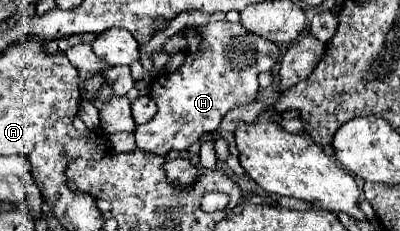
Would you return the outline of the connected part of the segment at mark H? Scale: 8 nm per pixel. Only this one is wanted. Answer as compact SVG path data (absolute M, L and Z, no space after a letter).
M219 20L207 26L185 28L183 38L187 40L183 66L167 74L167 78L155 80L149 96L159 110L151 122L135 130L137 148L157 156L165 156L171 150L185 152L203 132L219 128L229 110L255 102L259 92L257 76L273 70L279 60L277 44L249 34L241 22Z

